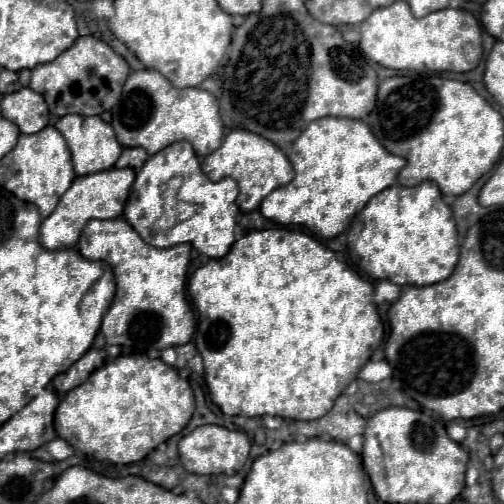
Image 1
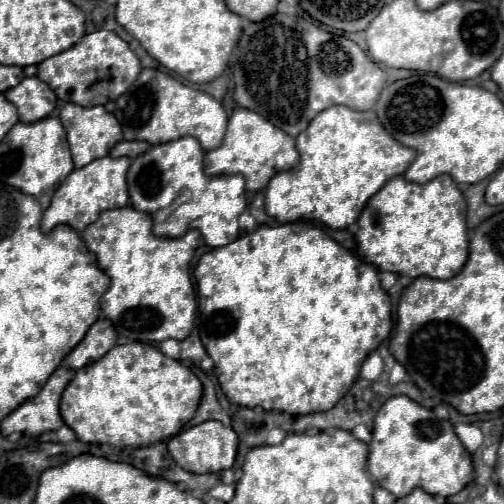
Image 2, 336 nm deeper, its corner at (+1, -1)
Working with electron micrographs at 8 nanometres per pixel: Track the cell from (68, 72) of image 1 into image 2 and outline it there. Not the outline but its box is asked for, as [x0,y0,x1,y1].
[37,29,139,107]

